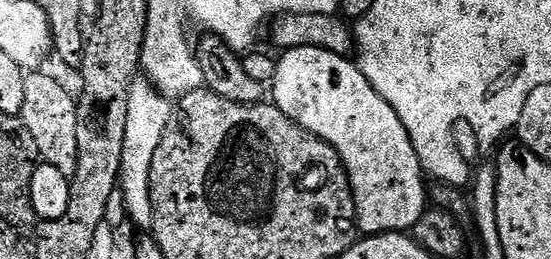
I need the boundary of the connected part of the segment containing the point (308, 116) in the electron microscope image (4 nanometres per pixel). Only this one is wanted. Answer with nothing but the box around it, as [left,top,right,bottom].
[269,47,429,234]

